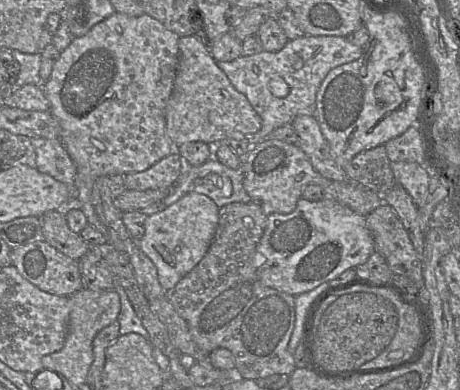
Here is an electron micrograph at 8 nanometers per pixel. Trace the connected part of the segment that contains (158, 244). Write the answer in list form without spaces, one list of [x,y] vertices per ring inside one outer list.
[[[190,192],[163,211],[147,216],[144,236],[138,246],[157,268],[158,280],[165,291],[173,288],[205,256],[215,237],[219,208],[204,194]]]

